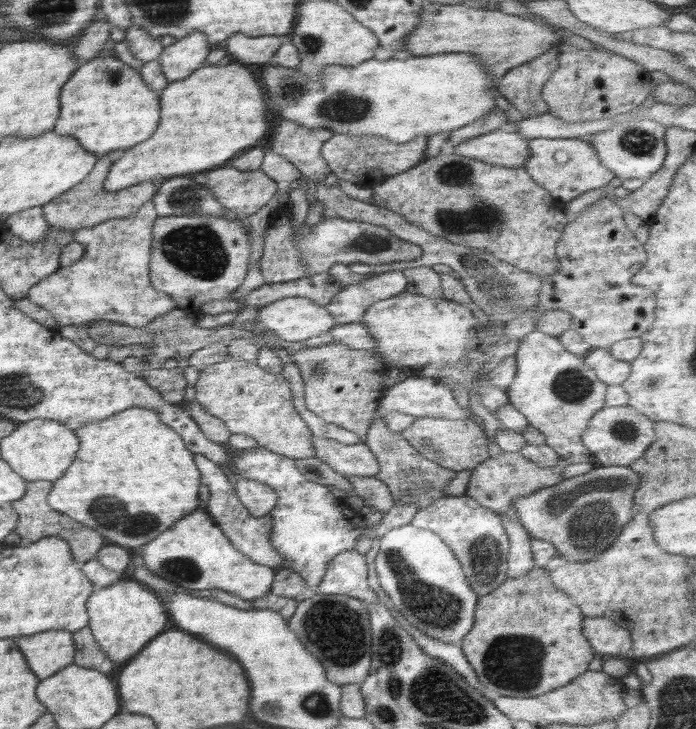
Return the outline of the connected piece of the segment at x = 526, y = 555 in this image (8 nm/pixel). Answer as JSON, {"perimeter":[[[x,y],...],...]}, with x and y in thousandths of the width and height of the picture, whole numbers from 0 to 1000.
{"perimeter":[[[718,708],[721,723],[731,742],[731,761],[728,765],[728,791],[746,793],[756,789],[769,778],[763,756],[763,735],[749,722],[746,713]]]}

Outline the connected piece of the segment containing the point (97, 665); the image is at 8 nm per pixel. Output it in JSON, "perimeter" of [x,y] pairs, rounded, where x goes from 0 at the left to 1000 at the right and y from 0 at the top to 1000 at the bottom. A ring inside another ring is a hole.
{"perimeter":[[[124,859],[103,867],[106,879],[106,905],[105,909],[116,915],[134,916],[141,922],[154,925],[164,919],[164,907],[152,898],[145,886],[138,881],[129,860]]]}

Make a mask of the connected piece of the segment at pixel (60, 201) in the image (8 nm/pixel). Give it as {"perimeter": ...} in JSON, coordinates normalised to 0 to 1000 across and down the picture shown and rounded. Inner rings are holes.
{"perimeter":[[[170,204],[144,215],[134,233],[124,240],[124,244],[118,250],[114,250],[109,255],[92,263],[92,266],[82,269],[59,283],[63,302],[72,310],[82,314],[111,317],[115,313],[132,313],[135,309],[141,309],[147,303],[162,300],[164,298],[182,298],[193,294],[208,277],[216,276],[228,259],[228,248],[218,246],[208,247],[207,250],[167,263],[158,263],[149,259],[148,251],[154,246],[158,230],[178,211],[178,204]]]}

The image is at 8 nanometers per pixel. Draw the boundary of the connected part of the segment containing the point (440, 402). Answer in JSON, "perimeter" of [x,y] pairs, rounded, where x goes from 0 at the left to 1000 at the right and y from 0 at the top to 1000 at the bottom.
{"perimeter":[[[598,514],[586,516],[555,536],[545,562],[550,571],[560,564],[580,565],[598,573],[618,571],[658,576],[675,571],[675,561],[659,557],[645,532],[624,519]]]}

